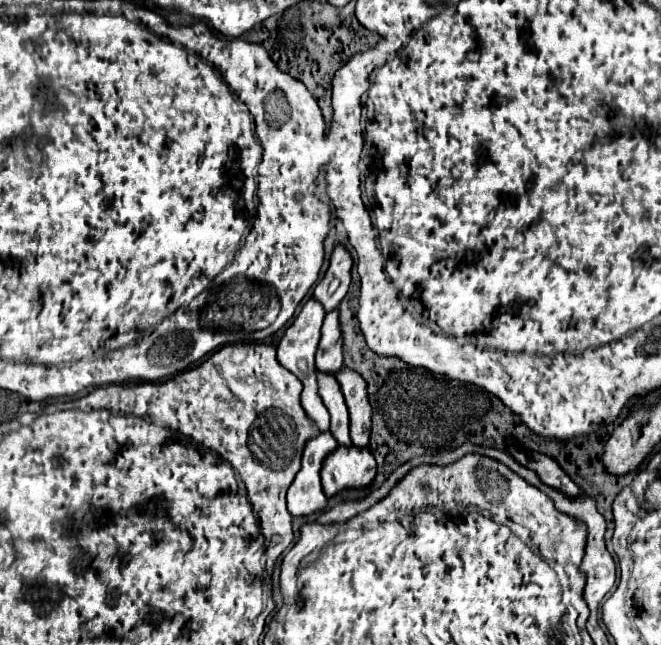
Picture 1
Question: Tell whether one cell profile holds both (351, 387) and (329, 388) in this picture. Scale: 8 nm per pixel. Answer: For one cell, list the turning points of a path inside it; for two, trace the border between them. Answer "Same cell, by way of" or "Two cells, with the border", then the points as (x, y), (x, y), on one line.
Two cells, with the border (335, 376), (338, 384), (340, 384), (346, 406), (349, 410), (349, 435), (352, 445)

